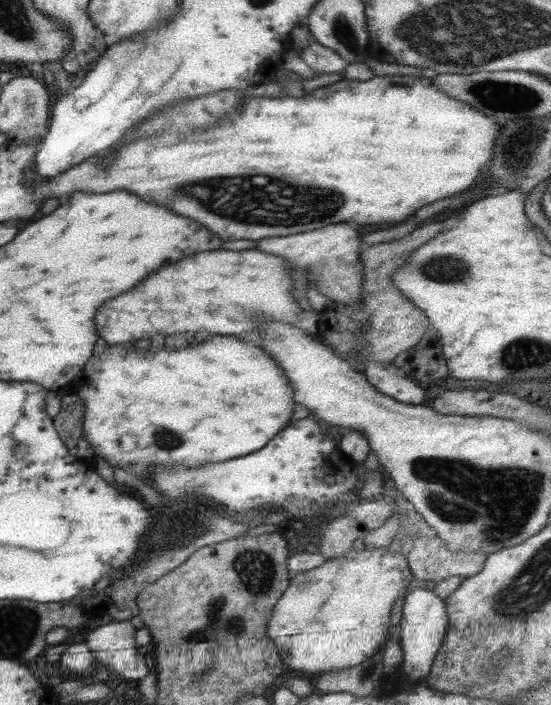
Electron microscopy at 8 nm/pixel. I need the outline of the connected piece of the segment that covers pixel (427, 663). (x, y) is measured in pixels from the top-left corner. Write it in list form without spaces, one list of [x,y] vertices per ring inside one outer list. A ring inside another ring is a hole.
[[[417,587],[405,595],[403,602],[402,615],[393,639],[401,647],[400,669],[403,675],[407,676],[407,680],[413,682],[419,678],[426,678],[428,675],[449,621],[443,599],[439,598],[433,591]]]

